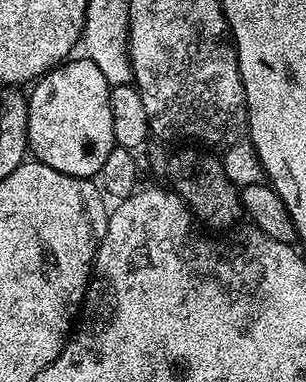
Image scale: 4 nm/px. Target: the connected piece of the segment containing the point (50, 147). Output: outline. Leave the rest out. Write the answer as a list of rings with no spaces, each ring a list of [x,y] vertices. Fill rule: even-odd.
[[[69,59],[49,70],[27,93],[28,152],[63,175],[96,178],[107,155],[111,155],[115,147],[111,131],[110,88],[103,72],[87,59]]]

